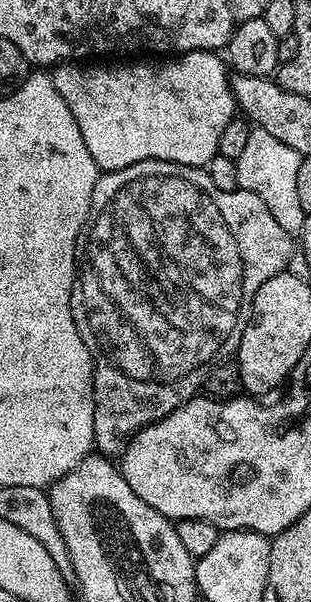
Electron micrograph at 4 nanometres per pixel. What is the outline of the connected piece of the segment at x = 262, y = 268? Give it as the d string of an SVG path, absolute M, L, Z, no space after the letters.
M143 160L134 162L122 170L100 172L96 178L94 194L90 198L90 210L76 245L76 277L70 294L70 310L78 334L92 355L92 385L94 386L94 441L95 447L109 458L119 457L124 445L147 424L156 424L166 414L178 410L207 385L208 376L229 358L235 357L240 344L240 334L248 324L250 298L256 287L289 267L288 259L294 256L294 240L289 232L274 222L274 214L266 210L266 202L258 194L237 190L218 190L210 182L204 168L182 166L178 162L165 160Z

